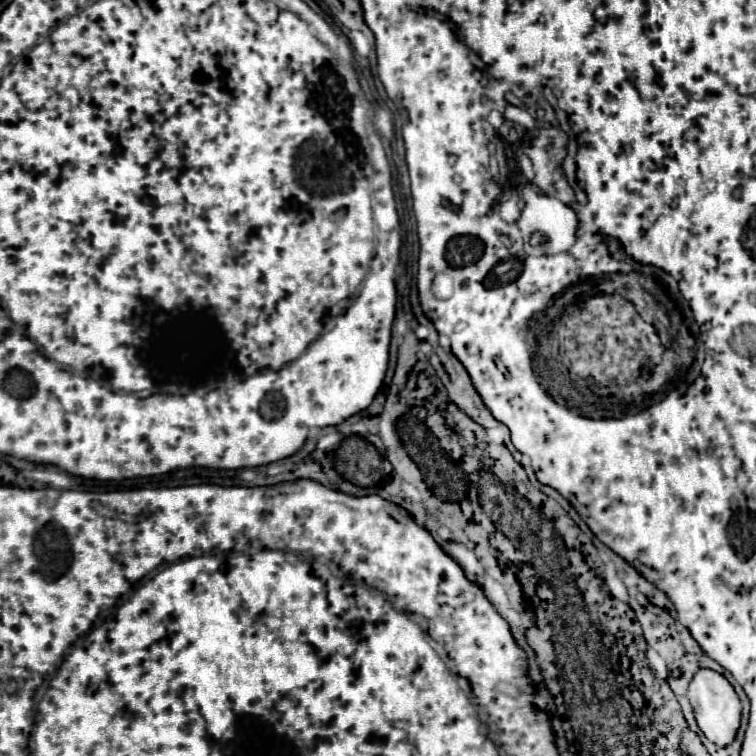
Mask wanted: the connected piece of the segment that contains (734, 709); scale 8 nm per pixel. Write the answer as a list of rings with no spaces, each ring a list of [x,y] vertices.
[[[699,669],[689,685],[687,697],[691,701],[695,721],[697,721],[699,729],[703,731],[703,735],[719,747],[731,745],[731,741],[735,741],[739,723],[741,723],[741,703],[739,703],[735,689],[731,687],[731,683],[723,675],[711,671],[711,669]]]

